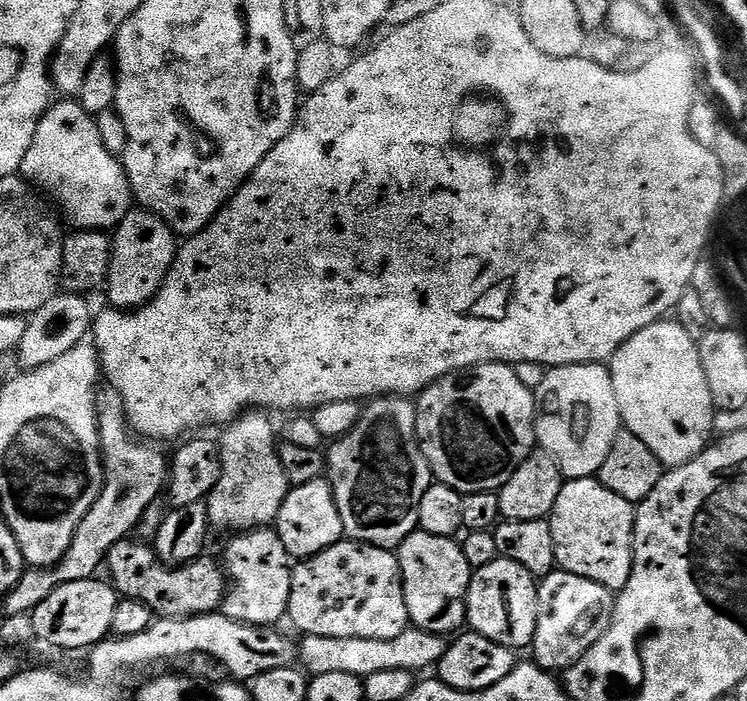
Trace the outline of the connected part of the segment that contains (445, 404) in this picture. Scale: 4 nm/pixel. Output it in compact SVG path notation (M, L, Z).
M479 364L442 377L419 393L416 406L416 437L422 454L439 483L450 486L455 492L499 493L514 470L532 455L536 443L536 397L522 386L515 367L511 364Z

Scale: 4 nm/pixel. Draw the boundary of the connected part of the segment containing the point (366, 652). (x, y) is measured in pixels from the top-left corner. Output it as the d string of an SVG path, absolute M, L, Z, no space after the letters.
M411 626L402 634L398 634L398 638L304 636L301 641L298 644L298 660L309 677L318 674L354 674L363 678L378 674L381 670L410 670L420 674L423 673L423 668L435 669L449 646L445 637Z

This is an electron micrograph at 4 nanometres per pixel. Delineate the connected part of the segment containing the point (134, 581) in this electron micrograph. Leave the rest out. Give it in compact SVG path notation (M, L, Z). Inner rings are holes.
M136 538L118 542L106 561L106 576L113 588L126 600L138 600L166 620L185 620L191 616L215 613L228 593L228 578L219 563L209 558L192 560L179 568L163 564L151 543L139 544ZM108 572L108 573L107 573Z

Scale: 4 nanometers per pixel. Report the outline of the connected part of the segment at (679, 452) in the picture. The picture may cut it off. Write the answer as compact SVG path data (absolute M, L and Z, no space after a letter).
M665 318L638 330L612 355L610 371L614 382L614 394L618 394L618 410L623 427L634 433L665 466L685 464L708 447L714 436L714 421L717 409L712 402L710 386L702 370L700 349L697 341L682 330L675 319Z

